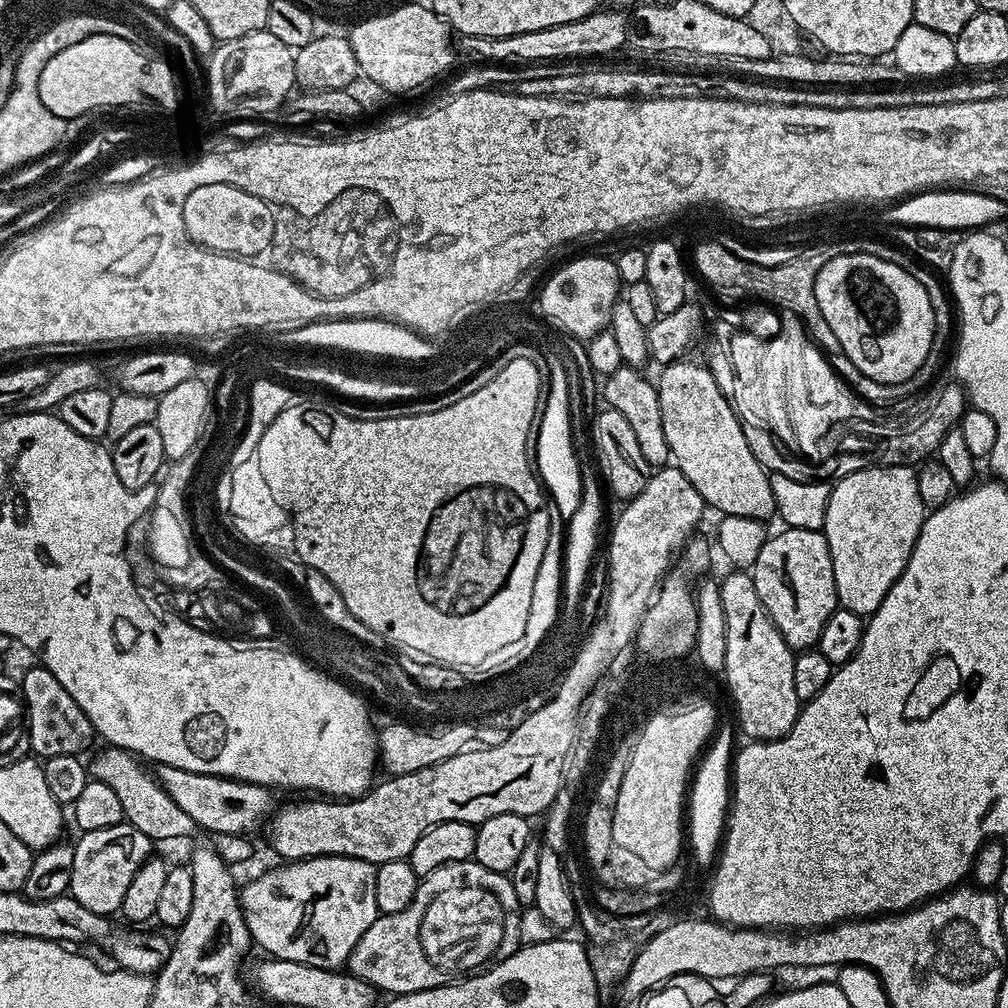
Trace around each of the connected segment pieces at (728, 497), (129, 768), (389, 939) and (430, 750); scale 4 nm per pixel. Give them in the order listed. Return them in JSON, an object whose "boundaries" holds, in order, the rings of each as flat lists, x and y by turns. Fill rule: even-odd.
{"boundaries":[[[684,363,667,365,658,379,662,430,666,430,671,463,690,480,709,509,717,508,724,516,771,521,776,516,774,490,770,490,769,473,746,443,742,420,728,405,711,368]],[[111,746,101,747,101,752,91,761,87,761,89,777,98,782,106,782,122,805,122,814,127,824,134,830,142,830,146,838,154,842,160,840,184,840,187,836,197,835,198,829,194,818,182,811,178,802,164,793,163,788,156,783,151,775,148,776,140,769,141,761,125,748]],[[474,858,438,866,438,870,421,879,414,902,410,902,406,910,393,916,377,915,370,930,358,938,358,946,354,946,348,955,347,971,370,982,381,993,388,992,384,994,392,996,405,996,411,992,455,984,498,960,510,958,510,954,521,947,521,911,522,906,514,895,511,875,486,870,486,866]],[[388,724,378,732,378,760,388,776,414,774,414,770,446,762,446,758,473,752,476,748,502,746,502,742,506,742,509,729,492,724,448,724,437,732,427,732,426,729,415,728,412,724]]]}

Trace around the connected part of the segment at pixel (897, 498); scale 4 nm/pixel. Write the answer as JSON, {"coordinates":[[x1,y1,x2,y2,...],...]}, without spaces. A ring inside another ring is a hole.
{"coordinates":[[869,466,849,476,841,476,832,484,822,531,834,562,834,586,839,607,867,618,878,610,878,606,882,606,890,586,894,586,896,579,904,572,925,515,926,509,918,492,918,478,911,467]]}

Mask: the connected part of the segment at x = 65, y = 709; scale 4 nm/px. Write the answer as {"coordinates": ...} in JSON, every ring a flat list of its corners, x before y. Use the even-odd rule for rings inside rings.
{"coordinates":[[35,666,19,681,18,692,24,702,24,711,26,713,26,723,28,725,28,747,37,757,40,758,58,758,59,756,80,756,91,746,94,741,92,723,86,714,82,714,82,706,70,698,70,693,62,687,62,682,50,674,50,670,43,666]]}

